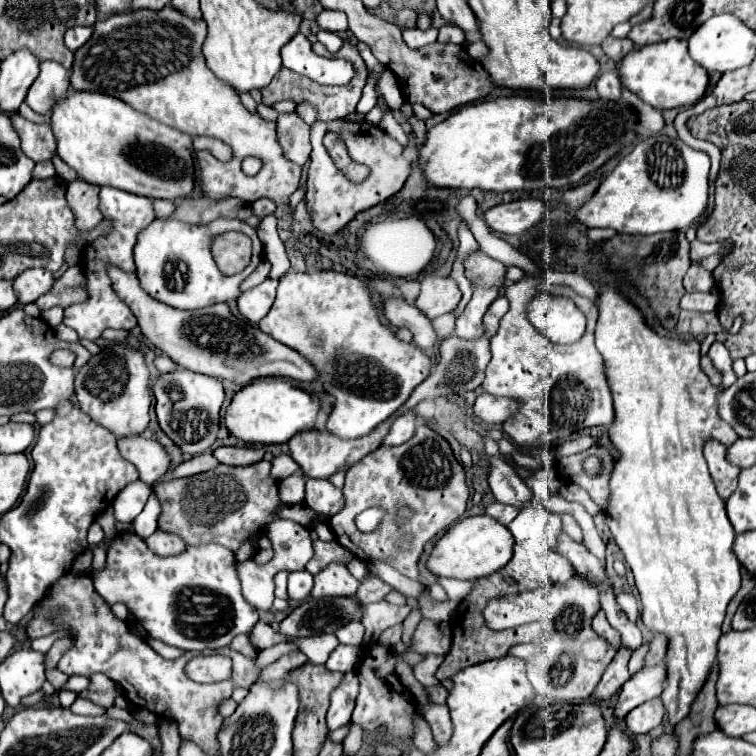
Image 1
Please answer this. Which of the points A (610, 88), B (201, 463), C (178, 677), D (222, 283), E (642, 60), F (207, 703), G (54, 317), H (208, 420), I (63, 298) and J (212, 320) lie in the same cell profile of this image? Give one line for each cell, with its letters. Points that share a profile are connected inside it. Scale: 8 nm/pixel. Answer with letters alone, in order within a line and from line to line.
A
B
C F
D
E
G
H
I
J

